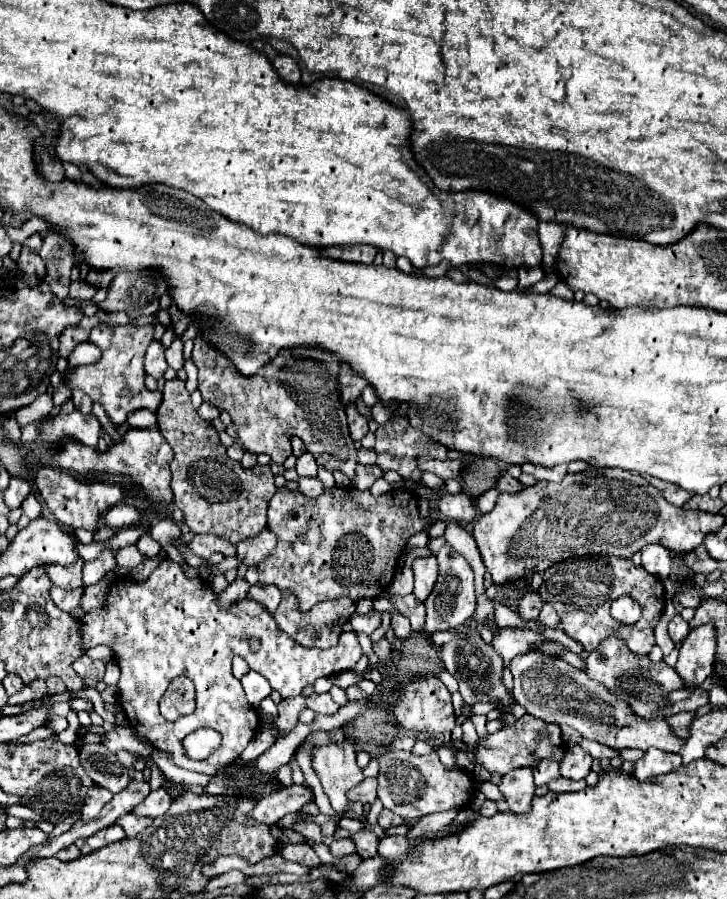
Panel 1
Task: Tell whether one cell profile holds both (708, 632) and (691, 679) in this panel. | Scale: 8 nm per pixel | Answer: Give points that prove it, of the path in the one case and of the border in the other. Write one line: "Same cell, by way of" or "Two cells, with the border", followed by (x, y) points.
Same cell, by way of (699, 639), (684, 662)

